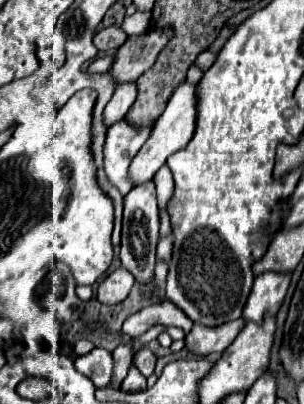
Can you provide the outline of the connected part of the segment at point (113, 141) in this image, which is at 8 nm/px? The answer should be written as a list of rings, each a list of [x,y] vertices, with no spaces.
[[[119,120],[119,124],[107,130],[103,144],[103,168],[109,182],[123,196],[131,190],[131,182],[127,178],[127,166],[131,158],[139,152],[139,146],[143,146],[143,140],[147,140],[149,130],[151,126],[143,130],[131,128],[127,120]]]

